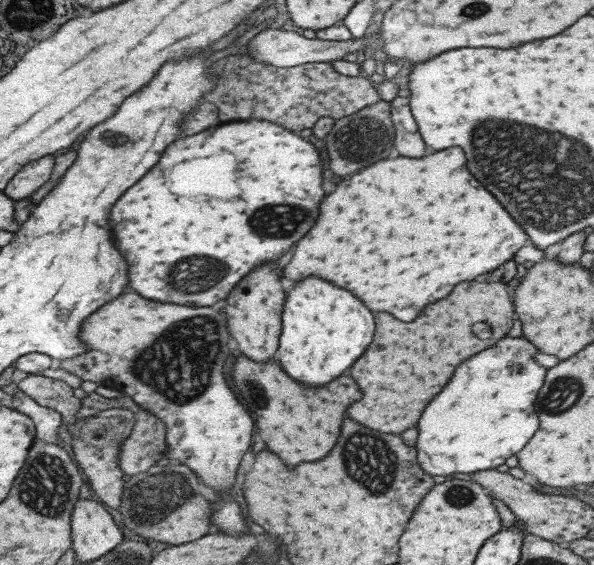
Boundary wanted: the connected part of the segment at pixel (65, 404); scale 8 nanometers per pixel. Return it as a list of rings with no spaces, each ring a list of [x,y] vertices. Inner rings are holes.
[[[32,374],[17,382],[17,389],[39,406],[52,408],[61,416],[68,417],[77,412],[80,400],[73,396],[72,388],[61,380]]]

